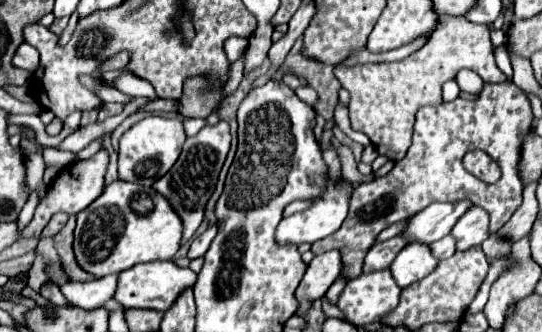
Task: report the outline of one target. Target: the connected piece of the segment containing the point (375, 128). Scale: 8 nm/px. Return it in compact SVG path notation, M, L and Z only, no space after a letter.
M442 16L440 28L414 54L400 62L368 62L334 68L342 88L350 92L350 122L352 130L370 136L374 148L398 162L410 148L414 114L422 106L442 102L442 84L456 78L458 70L468 68L480 74L484 82L508 82L508 76L496 66L488 28L472 24L464 16Z

